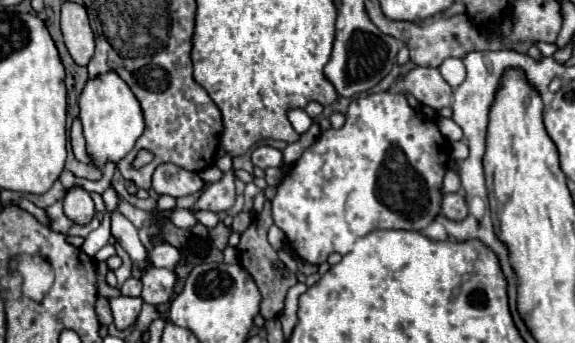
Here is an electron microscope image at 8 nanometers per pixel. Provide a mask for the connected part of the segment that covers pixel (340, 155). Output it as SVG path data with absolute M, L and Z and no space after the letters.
M378 92L378 94L368 94L362 98L356 98L350 102L348 110L346 110L346 122L342 128L328 128L322 130L318 140L304 150L304 154L300 156L300 160L294 164L294 168L290 170L290 174L280 182L276 196L272 198L272 218L274 224L286 234L286 240L290 242L290 246L294 248L292 252L302 258L304 262L310 264L322 264L328 260L328 256L332 252L340 252L340 254L348 254L352 250L352 244L356 238L366 236L368 232L376 230L376 228L396 228L396 230L424 230L440 212L440 188L442 188L442 178L448 170L448 160L450 160L450 142L442 136L442 132L438 130L436 122L426 118L420 110L414 110L404 94L394 94L394 92Z

